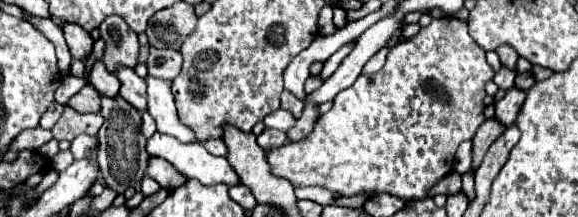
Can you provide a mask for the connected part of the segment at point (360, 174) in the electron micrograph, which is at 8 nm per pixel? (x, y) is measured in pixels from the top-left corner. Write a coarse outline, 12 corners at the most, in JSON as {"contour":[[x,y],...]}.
{"contour":[[454,16],[390,48],[276,176],[424,200],[494,70]]}

